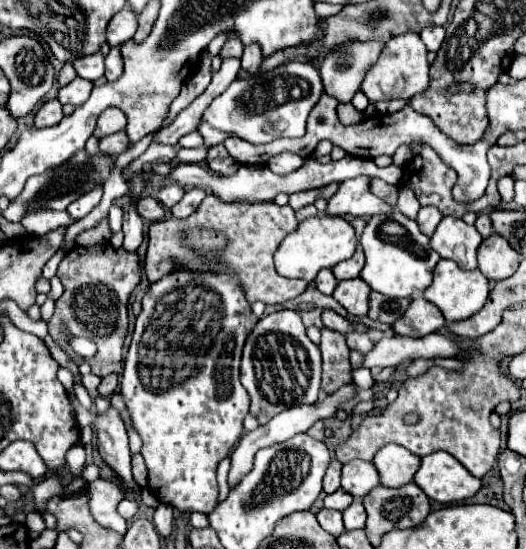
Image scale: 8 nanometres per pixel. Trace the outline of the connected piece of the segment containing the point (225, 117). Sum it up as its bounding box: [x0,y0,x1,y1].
[178,65,322,163]

